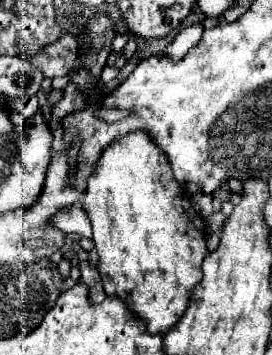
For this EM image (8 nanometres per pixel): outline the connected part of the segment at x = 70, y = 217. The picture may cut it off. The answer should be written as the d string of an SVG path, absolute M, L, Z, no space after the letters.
M71 206L57 212L51 224L67 234L79 234L83 238L91 238L91 222L87 218L87 212L79 206Z

